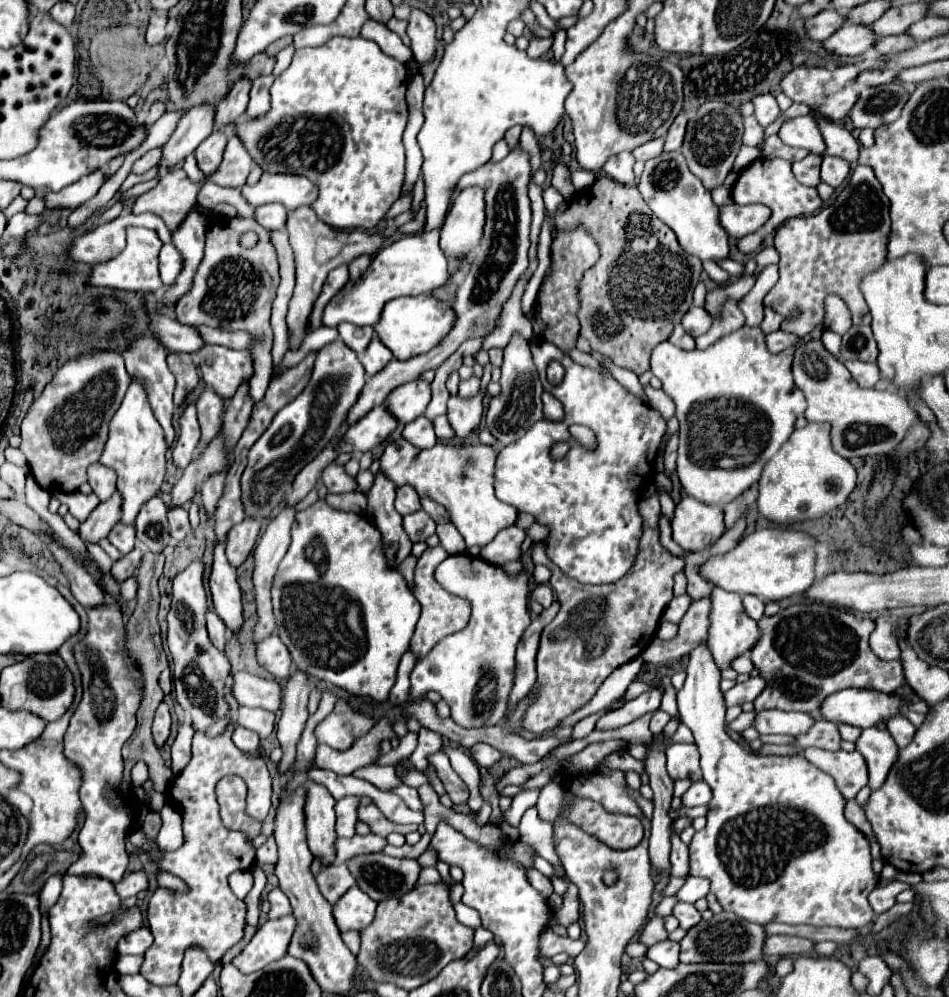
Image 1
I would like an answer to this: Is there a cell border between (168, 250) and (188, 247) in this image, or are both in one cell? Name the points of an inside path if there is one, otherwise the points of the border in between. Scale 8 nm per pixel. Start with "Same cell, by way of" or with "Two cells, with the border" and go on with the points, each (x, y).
Two cells, with the border (164, 289), (172, 287), (172, 284), (174, 284), (182, 271), (183, 260), (181, 254), (171, 243)

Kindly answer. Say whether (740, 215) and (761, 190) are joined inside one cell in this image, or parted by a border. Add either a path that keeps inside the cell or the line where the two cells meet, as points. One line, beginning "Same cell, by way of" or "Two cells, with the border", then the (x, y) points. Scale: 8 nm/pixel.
Two cells, with the border (734, 203), (739, 205), (764, 204), (764, 206), (769, 206), (771, 210), (770, 219), (764, 226), (757, 232), (738, 239)

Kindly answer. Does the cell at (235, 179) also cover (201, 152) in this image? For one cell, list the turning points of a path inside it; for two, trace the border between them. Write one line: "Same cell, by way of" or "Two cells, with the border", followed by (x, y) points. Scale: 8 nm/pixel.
Two cells, with the border (207, 177), (209, 177), (210, 174), (215, 173), (215, 171), (219, 169), (220, 164), (223, 160), (226, 144), (229, 140), (229, 134)

